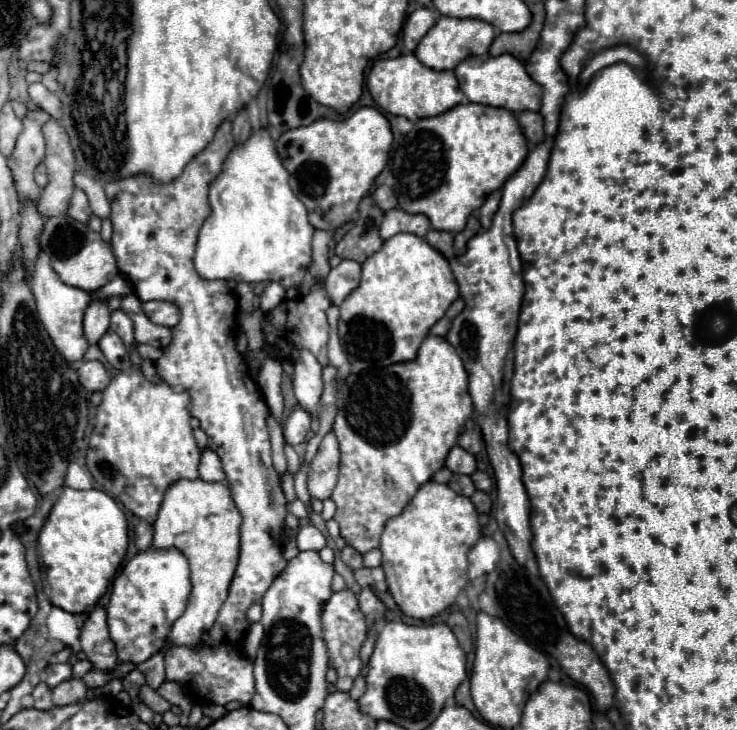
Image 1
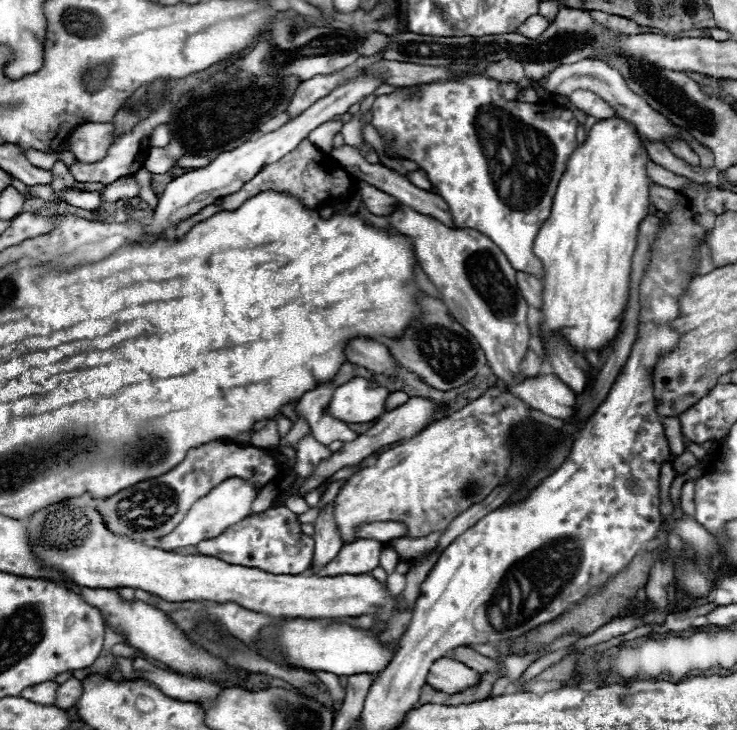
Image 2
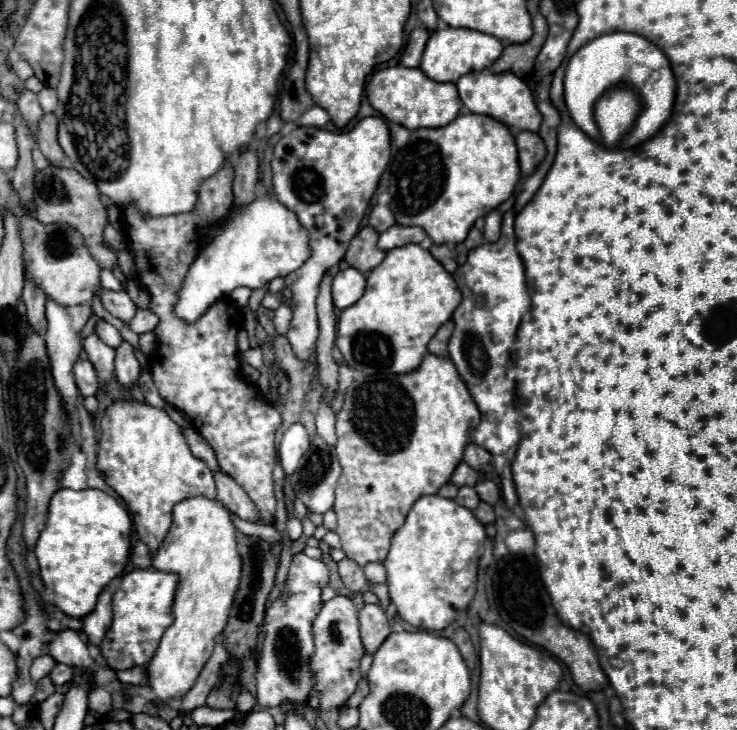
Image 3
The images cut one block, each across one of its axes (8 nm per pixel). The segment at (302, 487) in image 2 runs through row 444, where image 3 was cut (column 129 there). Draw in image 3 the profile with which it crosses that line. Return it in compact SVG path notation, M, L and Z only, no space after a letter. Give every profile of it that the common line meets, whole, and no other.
M124 340L118 348L116 348L116 360L114 360L114 370L116 370L116 378L120 384L124 386L132 386L138 380L140 374L140 362L134 354L134 348Z

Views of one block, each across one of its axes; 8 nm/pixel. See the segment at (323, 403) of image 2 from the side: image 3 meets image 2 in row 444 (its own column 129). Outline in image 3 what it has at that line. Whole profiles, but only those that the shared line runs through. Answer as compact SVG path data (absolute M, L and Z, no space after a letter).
M148 308L148 310L138 310L136 316L132 318L132 322L128 324L128 328L136 334L142 334L142 332L154 330L158 326L158 322L160 322L160 318Z

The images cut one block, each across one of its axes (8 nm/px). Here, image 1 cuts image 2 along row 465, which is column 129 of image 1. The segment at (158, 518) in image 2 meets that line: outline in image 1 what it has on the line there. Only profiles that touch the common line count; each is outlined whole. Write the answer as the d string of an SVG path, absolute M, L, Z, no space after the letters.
M226 120L212 144L194 156L194 160L184 168L184 172L170 184L156 186L156 182L148 176L134 176L118 182L108 182L104 186L106 196L112 206L112 248L118 262L120 272L128 276L134 284L134 292L140 300L164 300L178 308L180 322L172 328L172 340L164 346L162 356L154 362L158 376L172 386L176 392L186 392L190 396L190 414L200 420L200 428L208 434L208 448L214 450L224 466L228 486L232 490L232 498L236 508L242 514L240 526L240 562L230 584L230 594L224 606L220 608L218 620L210 630L210 640L198 648L170 648L166 652L166 680L174 680L184 684L198 700L228 704L232 700L250 704L254 696L254 676L252 662L240 652L244 634L248 630L246 610L250 604L260 602L264 592L270 588L274 578L284 570L286 562L282 558L282 530L286 518L286 498L280 488L280 476L272 468L272 452L270 452L270 434L268 434L268 418L270 410L260 394L256 380L250 376L248 366L242 362L240 352L236 350L236 296L228 288L224 280L202 280L194 270L194 250L200 226L204 218L210 214L208 202L208 186L220 176L220 170L234 148L232 126Z

